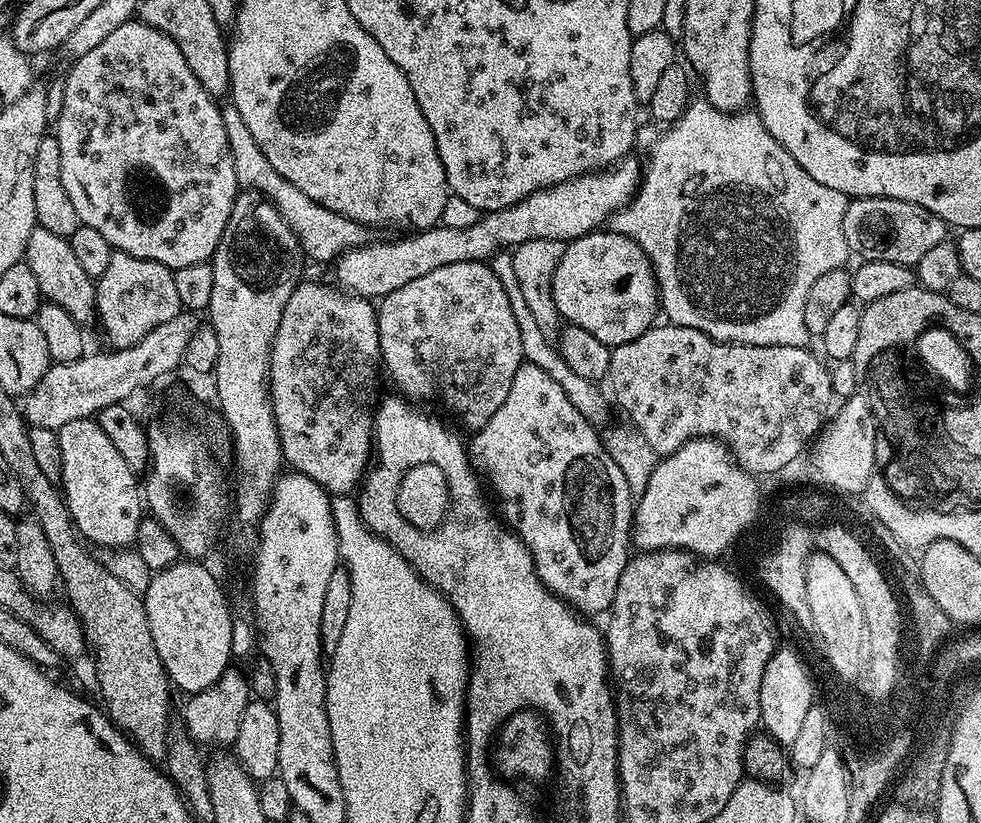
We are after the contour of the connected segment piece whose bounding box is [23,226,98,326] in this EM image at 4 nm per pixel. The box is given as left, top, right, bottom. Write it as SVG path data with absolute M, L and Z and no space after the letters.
M37 226L30 234L30 242L26 242L23 263L30 266L34 279L38 281L41 297L47 303L62 306L62 310L66 310L66 314L70 314L70 318L74 318L74 322L81 326L97 323L96 280L82 270L68 237L50 234L50 230L42 230Z

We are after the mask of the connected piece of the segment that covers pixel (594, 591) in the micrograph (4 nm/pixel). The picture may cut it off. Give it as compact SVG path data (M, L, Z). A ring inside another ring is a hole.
M525 362L521 364L518 374L514 374L514 382L510 382L510 394L506 394L506 402L502 402L502 406L498 406L494 418L490 418L490 422L486 422L486 426L482 426L473 436L476 437L473 438L472 444L470 440L472 466L486 481L490 492L490 487L492 487L491 495L494 500L494 495L496 495L495 503L498 505L499 515L505 525L511 528L530 550L540 581L551 590L553 596L557 596L565 604L571 604L581 614L607 613L611 609L614 594L618 590L618 578L622 578L622 570L628 565L630 559L628 548L630 549L632 534L634 493L630 490L630 486L626 486L626 478L622 474L622 470L618 470L618 462L614 462L614 458L610 458L610 454L604 449L601 433L581 412L574 410L574 402L570 402L570 398L566 398L566 390L562 390L562 386L558 386L558 382L554 382L554 378L549 378L544 371L538 370L538 366Z

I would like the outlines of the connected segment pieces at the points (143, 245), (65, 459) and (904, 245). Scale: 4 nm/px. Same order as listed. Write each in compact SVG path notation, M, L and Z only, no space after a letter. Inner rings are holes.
M139 18L127 20L118 26L118 30L110 30L109 36L100 45L94 46L90 54L75 57L73 64L76 65L69 70L68 76L63 77L64 105L62 114L54 122L54 134L58 138L58 150L62 150L62 186L66 186L66 194L70 194L74 210L78 210L80 223L98 230L98 234L110 242L113 250L134 254L134 258L146 258L150 262L162 262L162 266L173 270L211 261L238 195L234 158L230 158L226 126L222 126L222 114L217 101L206 90L202 90L190 66L186 66L186 58L182 58L178 46L174 46L174 42L170 42L162 30L142 23Z
M89 418L78 422L66 422L58 430L60 449L62 450L62 474L60 484L66 506L70 510L70 518L76 525L76 531L85 541L93 540L109 550L127 549L135 545L138 526L142 519L142 492L138 487L138 476L126 466L126 458L118 454L114 442L106 438L106 430L95 419Z
M862 196L848 201L844 233L849 249L864 260L898 262L914 266L938 242L946 239L946 225L942 218L930 214L914 202L902 202L889 196Z

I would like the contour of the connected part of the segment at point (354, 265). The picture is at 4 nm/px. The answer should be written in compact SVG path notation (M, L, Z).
M629 154L623 160L616 161L611 168L589 172L587 176L575 176L553 188L544 188L526 197L514 206L506 206L497 212L485 212L474 226L465 228L446 228L437 226L425 228L415 234L408 234L405 240L380 240L377 244L367 242L359 248L351 248L348 252L337 256L334 261L336 267L335 283L354 296L365 298L383 298L394 290L406 286L406 282L414 282L414 278L422 278L422 274L430 274L430 270L438 270L438 266L450 266L450 262L470 262L471 260L491 261L498 251L511 250L517 244L531 240L561 240L567 242L576 240L580 236L587 236L601 226L611 221L612 215L625 208L633 196L636 195L642 179L642 164L635 160L635 155Z

